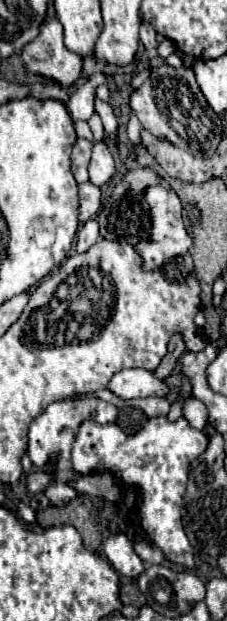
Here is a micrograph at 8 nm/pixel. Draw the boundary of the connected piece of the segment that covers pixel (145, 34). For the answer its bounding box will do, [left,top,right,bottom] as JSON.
[140,20,158,60]

